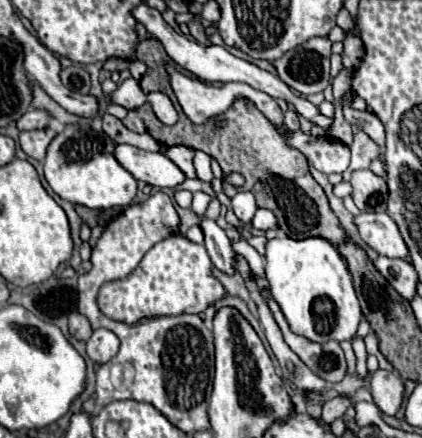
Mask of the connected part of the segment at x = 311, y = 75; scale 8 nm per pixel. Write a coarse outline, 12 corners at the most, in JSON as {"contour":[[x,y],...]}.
{"contour":[[306,40],[274,62],[302,94],[330,84],[332,42]]}

